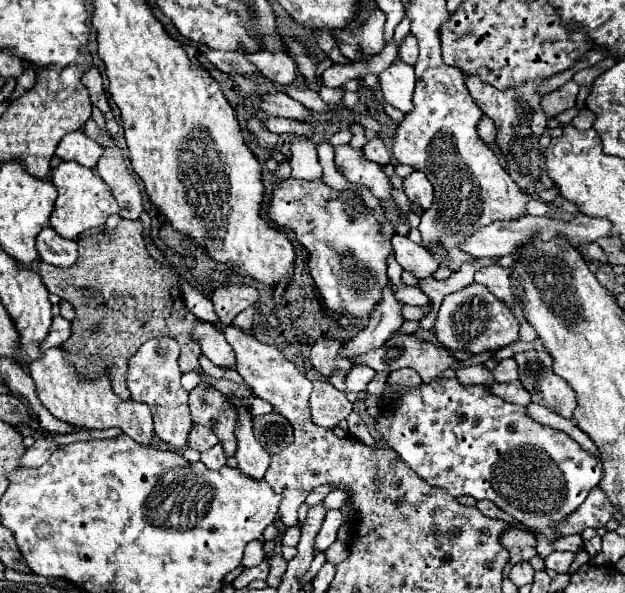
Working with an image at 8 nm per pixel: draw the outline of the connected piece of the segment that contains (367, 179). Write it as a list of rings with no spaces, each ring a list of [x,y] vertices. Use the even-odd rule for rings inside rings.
[[[349,144],[335,148],[335,164],[337,170],[353,184],[361,184],[371,190],[371,194],[383,202],[387,202],[387,208],[397,216],[397,234],[409,236],[409,220],[393,200],[393,184],[391,178],[383,172],[383,168],[375,162],[365,160],[361,150],[353,150]]]

